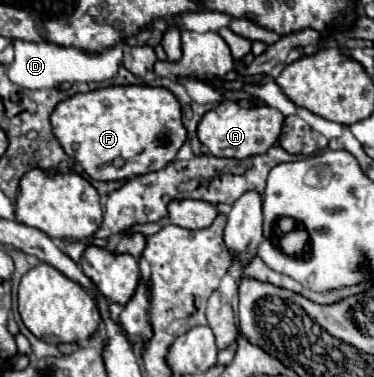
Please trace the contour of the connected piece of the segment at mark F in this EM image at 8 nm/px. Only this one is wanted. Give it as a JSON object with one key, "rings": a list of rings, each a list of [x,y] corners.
{"rings":[[[118,85],[104,87],[88,93],[76,93],[74,97],[56,105],[50,115],[56,139],[68,157],[72,157],[92,179],[98,181],[120,181],[136,175],[146,175],[160,171],[176,159],[178,149],[186,141],[186,129],[180,121],[178,99],[162,87],[138,87],[138,85]]]}

